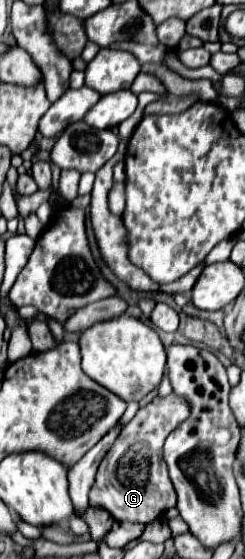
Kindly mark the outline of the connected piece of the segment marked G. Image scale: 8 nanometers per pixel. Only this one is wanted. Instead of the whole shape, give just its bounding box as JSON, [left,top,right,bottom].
[89,397,189,525]

